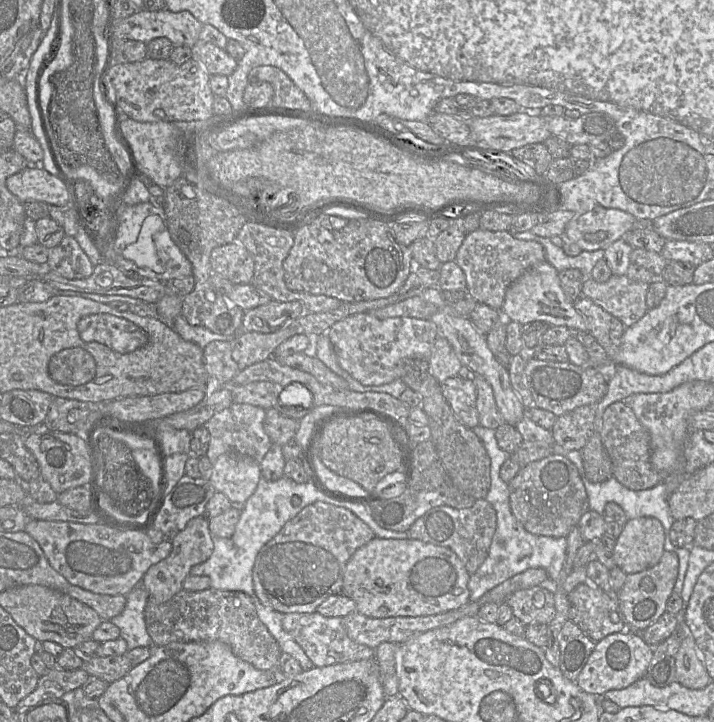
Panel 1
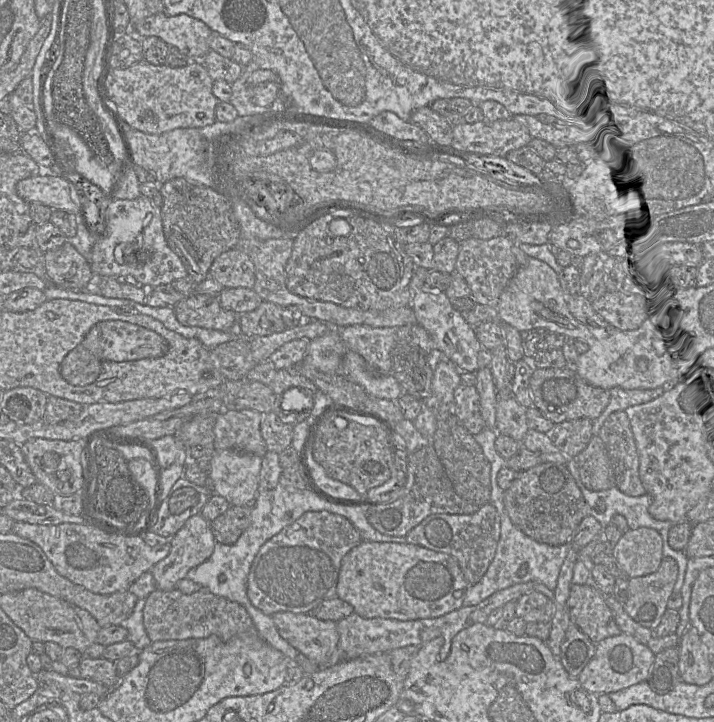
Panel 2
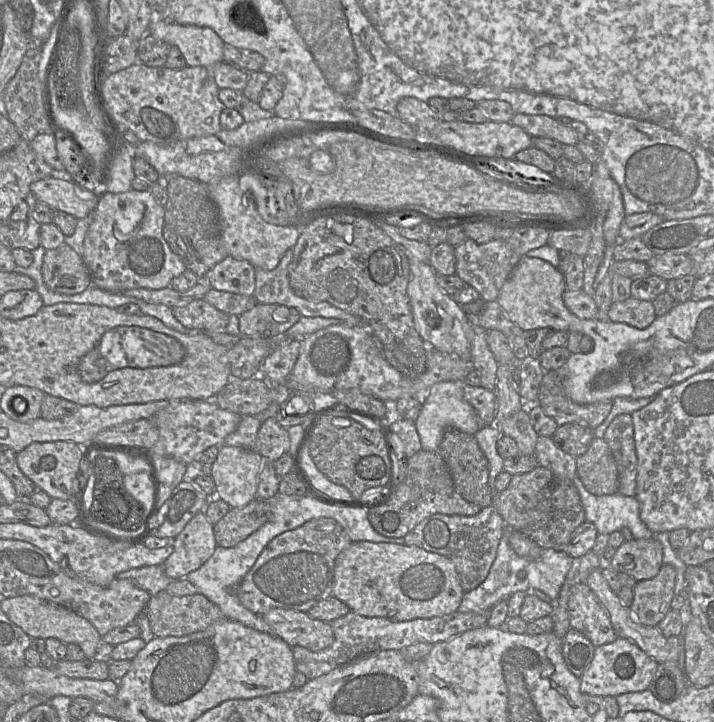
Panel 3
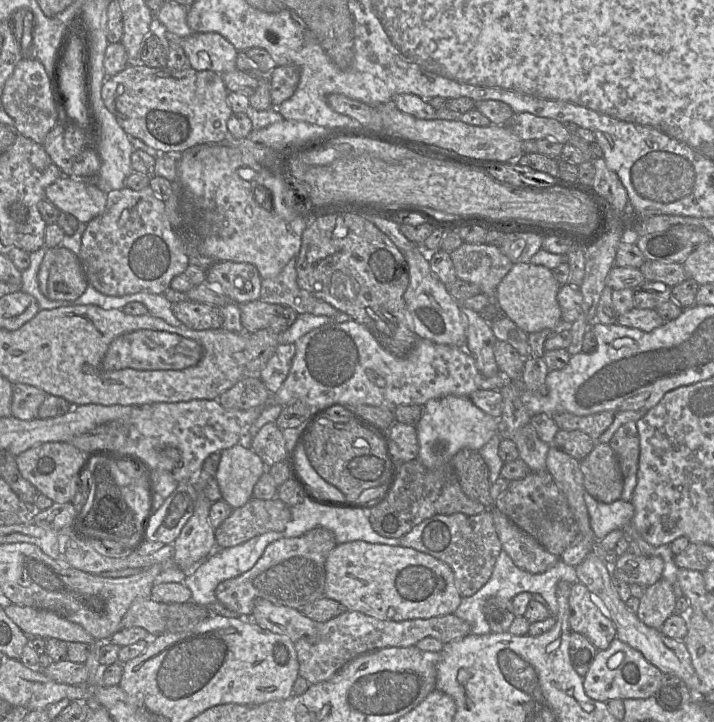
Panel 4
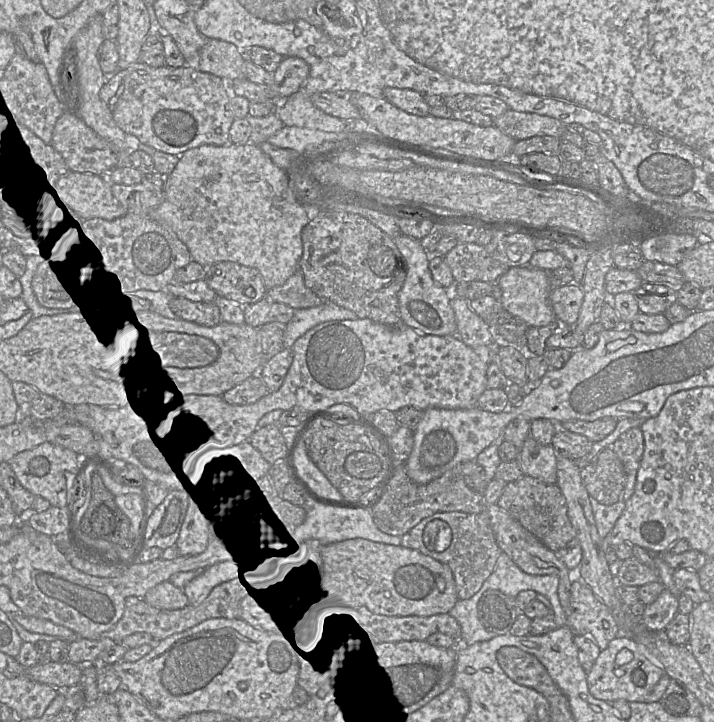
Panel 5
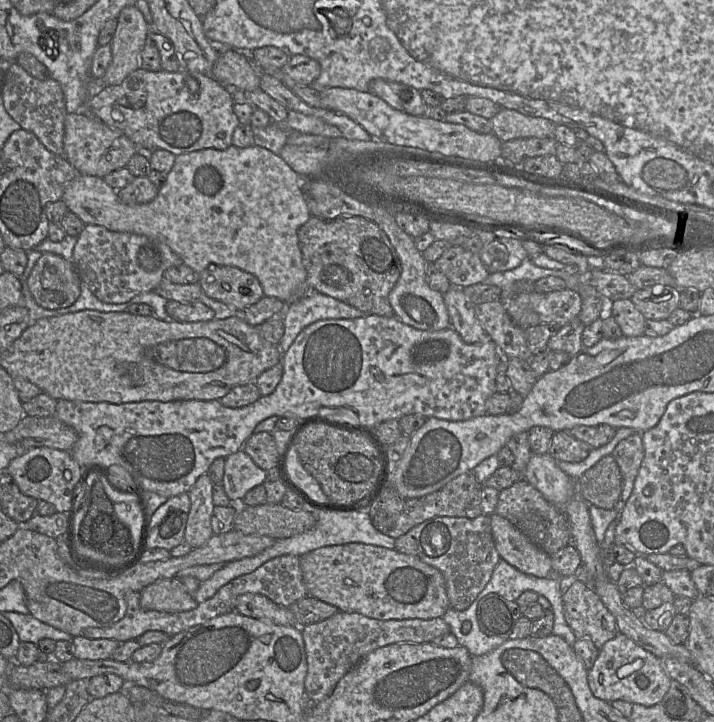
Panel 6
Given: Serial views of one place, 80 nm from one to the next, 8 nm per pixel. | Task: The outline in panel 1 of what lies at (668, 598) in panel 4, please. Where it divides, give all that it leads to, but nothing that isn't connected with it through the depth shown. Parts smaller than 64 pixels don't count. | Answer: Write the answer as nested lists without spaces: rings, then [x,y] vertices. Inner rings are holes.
[[[664,551],[654,567],[626,576],[622,589],[616,593],[616,600],[627,628],[642,632],[666,612],[668,598],[673,593],[677,580],[678,567],[677,555],[674,552]]]

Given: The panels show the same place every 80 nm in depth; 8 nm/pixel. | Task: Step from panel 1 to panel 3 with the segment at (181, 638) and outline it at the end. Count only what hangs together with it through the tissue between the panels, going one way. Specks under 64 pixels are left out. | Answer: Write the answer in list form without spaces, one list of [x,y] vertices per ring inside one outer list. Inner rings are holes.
[[[164,590],[151,596],[142,612],[145,612],[148,617],[153,634],[161,638],[192,634],[204,630],[219,620],[226,619],[219,607],[199,592],[193,595],[174,596]]]

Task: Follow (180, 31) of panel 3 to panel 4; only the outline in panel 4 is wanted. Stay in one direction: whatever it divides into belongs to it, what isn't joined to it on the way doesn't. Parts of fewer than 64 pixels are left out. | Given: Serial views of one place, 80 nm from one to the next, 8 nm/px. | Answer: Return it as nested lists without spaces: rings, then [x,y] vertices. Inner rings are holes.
[[[193,32],[189,36],[176,39],[193,69],[211,70],[219,74],[237,70],[238,51],[219,33]]]

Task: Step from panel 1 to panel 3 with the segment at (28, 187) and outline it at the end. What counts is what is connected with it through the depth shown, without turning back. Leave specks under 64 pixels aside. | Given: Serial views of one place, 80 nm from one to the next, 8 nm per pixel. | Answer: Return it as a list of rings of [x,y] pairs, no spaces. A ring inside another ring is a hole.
[[[59,174],[33,182],[30,190],[37,201],[77,219],[90,219],[100,197],[78,187],[66,175]]]

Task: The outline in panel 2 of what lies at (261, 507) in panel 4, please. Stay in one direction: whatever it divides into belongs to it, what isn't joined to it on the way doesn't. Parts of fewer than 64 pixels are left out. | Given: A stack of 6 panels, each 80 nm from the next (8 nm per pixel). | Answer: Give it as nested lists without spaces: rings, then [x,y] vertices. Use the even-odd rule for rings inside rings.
[[[230,506],[230,508],[210,522],[216,542],[232,545],[251,524],[252,506]]]

